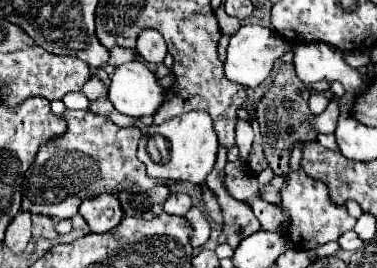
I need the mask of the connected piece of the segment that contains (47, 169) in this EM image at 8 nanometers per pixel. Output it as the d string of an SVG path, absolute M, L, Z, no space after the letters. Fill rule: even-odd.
M67 110L67 134L49 140L39 148L35 162L25 172L23 204L21 208L31 214L45 214L51 218L73 218L83 200L113 194L119 196L123 188L141 186L145 190L161 184L145 174L143 164L137 160L137 144L143 136L137 126L121 128L107 116L89 110Z

